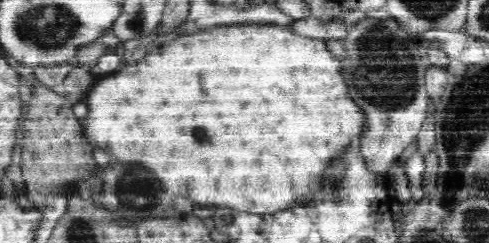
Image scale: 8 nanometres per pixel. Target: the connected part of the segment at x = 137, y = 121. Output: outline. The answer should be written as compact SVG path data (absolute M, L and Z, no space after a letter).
M219 24L215 28L203 28L181 34L162 44L153 54L146 54L137 64L130 62L121 68L117 76L111 74L90 90L85 103L89 108L84 123L87 136L97 140L99 148L111 150L113 156L129 162L136 160L149 166L165 184L165 190L171 194L185 194L199 204L221 204L237 210L255 213L271 213L292 208L303 208L307 203L315 202L314 196L323 190L325 172L333 166L333 160L349 150L349 144L357 136L366 136L367 114L365 110L349 96L345 82L345 67L341 59L331 54L327 38L307 37L307 34L295 33L289 26L281 24Z

